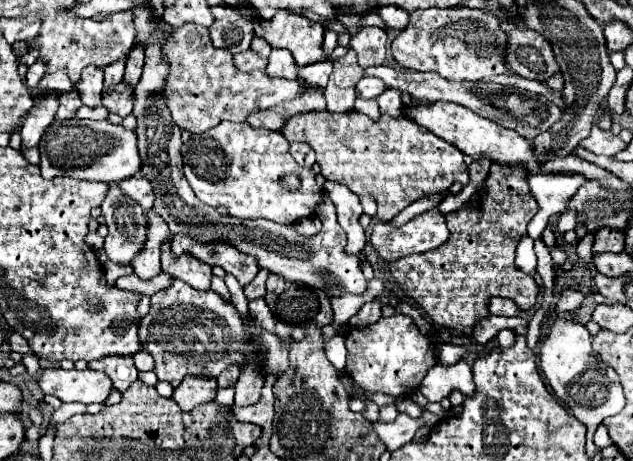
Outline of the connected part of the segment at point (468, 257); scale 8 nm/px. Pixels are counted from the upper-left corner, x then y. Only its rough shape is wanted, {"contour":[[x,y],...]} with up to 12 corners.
{"contour":[[492,164],[450,238],[390,262],[436,326],[472,334],[488,300],[532,308],[514,264],[538,212],[520,166]]}

